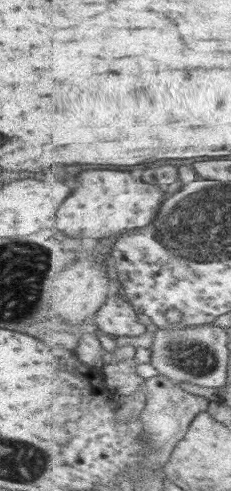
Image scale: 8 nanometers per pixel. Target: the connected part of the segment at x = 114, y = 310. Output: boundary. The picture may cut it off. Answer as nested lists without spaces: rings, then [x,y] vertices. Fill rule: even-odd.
[[[113,291],[93,317],[91,326],[114,338],[142,336],[150,328],[138,322],[138,315],[125,294]]]

